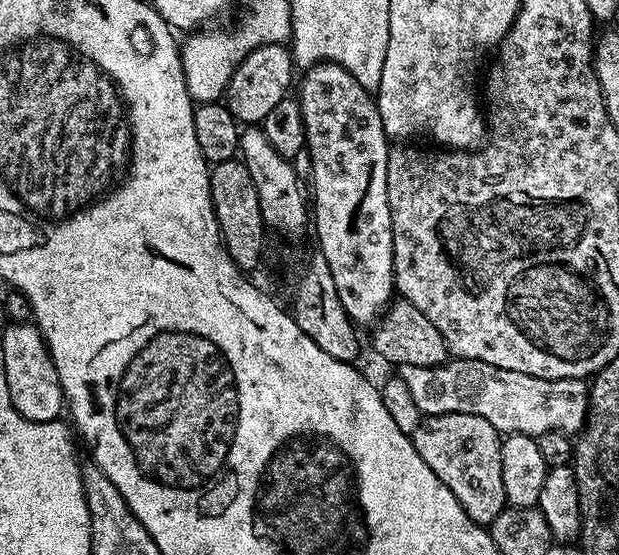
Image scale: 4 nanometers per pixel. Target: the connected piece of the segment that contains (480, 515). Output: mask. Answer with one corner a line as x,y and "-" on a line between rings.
449,413
439,417
426,417
412,440
420,459
436,471
436,475
456,495
460,507
477,525
488,527
507,508
504,479
500,472
500,447
502,437
497,429
480,419
480,415

